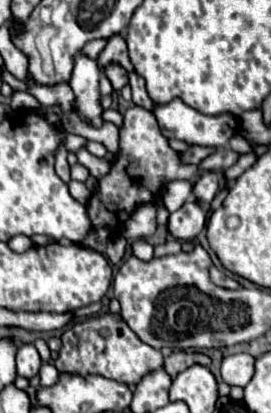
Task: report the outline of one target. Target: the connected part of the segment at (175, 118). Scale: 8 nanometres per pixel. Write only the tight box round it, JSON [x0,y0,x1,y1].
[153,98,237,146]

